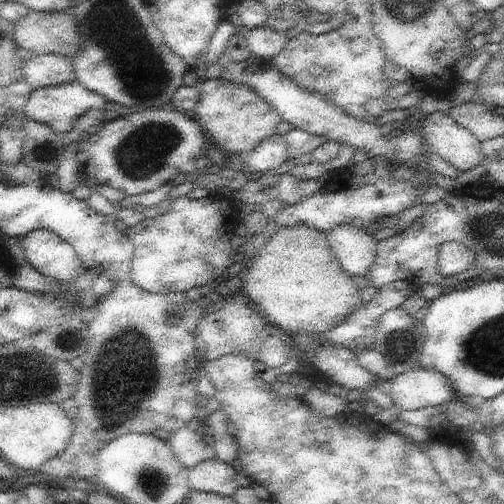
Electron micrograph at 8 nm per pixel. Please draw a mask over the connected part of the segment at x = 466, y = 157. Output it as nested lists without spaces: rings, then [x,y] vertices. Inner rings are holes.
[[[435,111],[426,118],[424,138],[428,140],[428,149],[434,148],[459,171],[472,170],[485,157],[480,140],[443,111]]]

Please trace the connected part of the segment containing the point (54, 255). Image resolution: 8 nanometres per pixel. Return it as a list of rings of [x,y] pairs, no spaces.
[[[36,229],[22,238],[28,262],[42,276],[57,281],[76,281],[87,268],[73,246],[48,229]]]

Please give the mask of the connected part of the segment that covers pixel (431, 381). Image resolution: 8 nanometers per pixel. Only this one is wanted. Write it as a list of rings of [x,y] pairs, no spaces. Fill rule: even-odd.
[[[415,366],[390,381],[388,393],[395,406],[402,411],[438,407],[458,396],[452,383],[444,374],[420,366]]]

